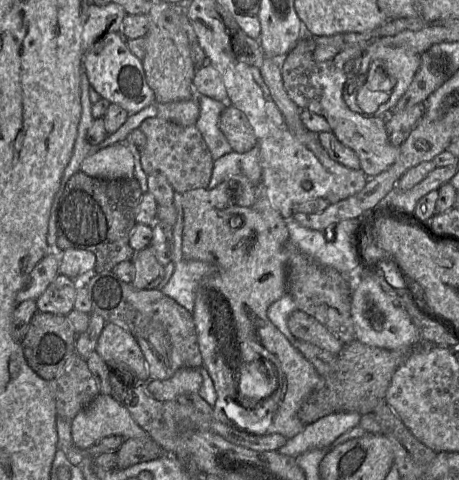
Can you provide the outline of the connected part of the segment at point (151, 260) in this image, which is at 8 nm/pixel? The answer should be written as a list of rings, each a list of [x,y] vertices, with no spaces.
[[[148,246],[136,251],[131,261],[135,269],[131,285],[138,290],[156,289],[164,277],[164,266],[156,260],[152,249]]]

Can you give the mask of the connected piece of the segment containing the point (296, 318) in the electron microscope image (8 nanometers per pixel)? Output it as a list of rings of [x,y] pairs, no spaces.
[[[294,311],[289,316],[287,325],[296,339],[316,345],[333,355],[337,356],[344,347],[324,325],[302,311]]]

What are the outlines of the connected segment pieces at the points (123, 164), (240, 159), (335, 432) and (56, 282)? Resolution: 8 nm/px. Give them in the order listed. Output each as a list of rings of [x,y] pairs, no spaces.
[[[116,142],[88,155],[80,170],[100,179],[133,178],[134,157],[124,144]]]
[[[258,143],[248,152],[231,151],[213,162],[209,185],[212,189],[224,180],[232,177],[245,177],[252,184],[262,181],[262,170],[259,163],[260,148]]]
[[[337,412],[305,425],[295,437],[288,439],[278,451],[280,454],[298,457],[314,449],[328,449],[342,434],[359,425],[361,415],[357,412]]]
[[[58,274],[36,300],[37,311],[66,316],[74,309],[76,289],[80,282]]]

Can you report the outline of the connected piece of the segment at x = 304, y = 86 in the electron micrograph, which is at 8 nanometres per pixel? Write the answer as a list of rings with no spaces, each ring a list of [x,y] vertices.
[[[303,32],[286,57],[282,57],[282,78],[290,99],[300,108],[323,116],[337,139],[352,149],[359,158],[361,170],[368,178],[387,170],[397,159],[399,147],[390,143],[384,117],[363,117],[349,109],[343,100],[343,87],[347,80],[345,65],[361,58],[360,47],[349,47],[327,61],[314,59],[314,36]]]

